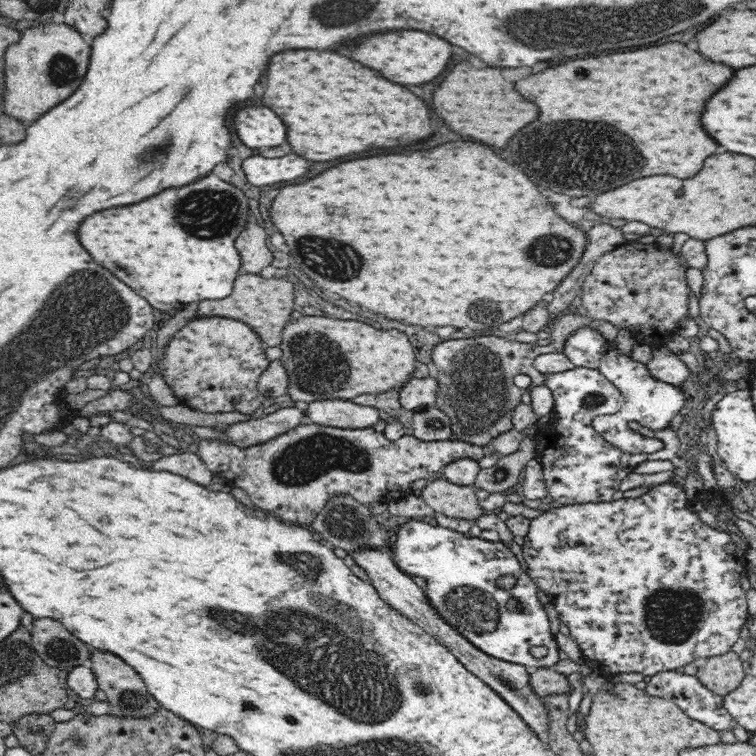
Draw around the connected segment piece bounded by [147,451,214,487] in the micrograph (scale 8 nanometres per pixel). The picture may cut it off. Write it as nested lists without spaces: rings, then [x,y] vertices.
[[[182,451],[177,454],[163,456],[158,460],[152,461],[152,465],[147,468],[154,471],[168,471],[172,474],[179,474],[184,478],[189,478],[192,482],[207,487],[214,476],[213,472],[204,464],[204,461],[195,453]]]

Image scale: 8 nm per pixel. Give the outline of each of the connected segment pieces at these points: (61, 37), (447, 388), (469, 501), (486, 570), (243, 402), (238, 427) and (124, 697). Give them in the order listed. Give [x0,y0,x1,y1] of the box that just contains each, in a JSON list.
[[3,22,90,124],[431,314,618,446],[421,476,485,521],[391,521,560,669],[156,316,270,415],[221,407,309,448],[90,650,162,718]]

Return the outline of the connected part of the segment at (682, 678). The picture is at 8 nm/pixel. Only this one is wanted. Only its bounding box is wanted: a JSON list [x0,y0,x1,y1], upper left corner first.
[645,671,734,730]

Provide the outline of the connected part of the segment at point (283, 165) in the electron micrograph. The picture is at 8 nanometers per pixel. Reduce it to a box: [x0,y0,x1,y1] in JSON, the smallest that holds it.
[242,154,310,186]

